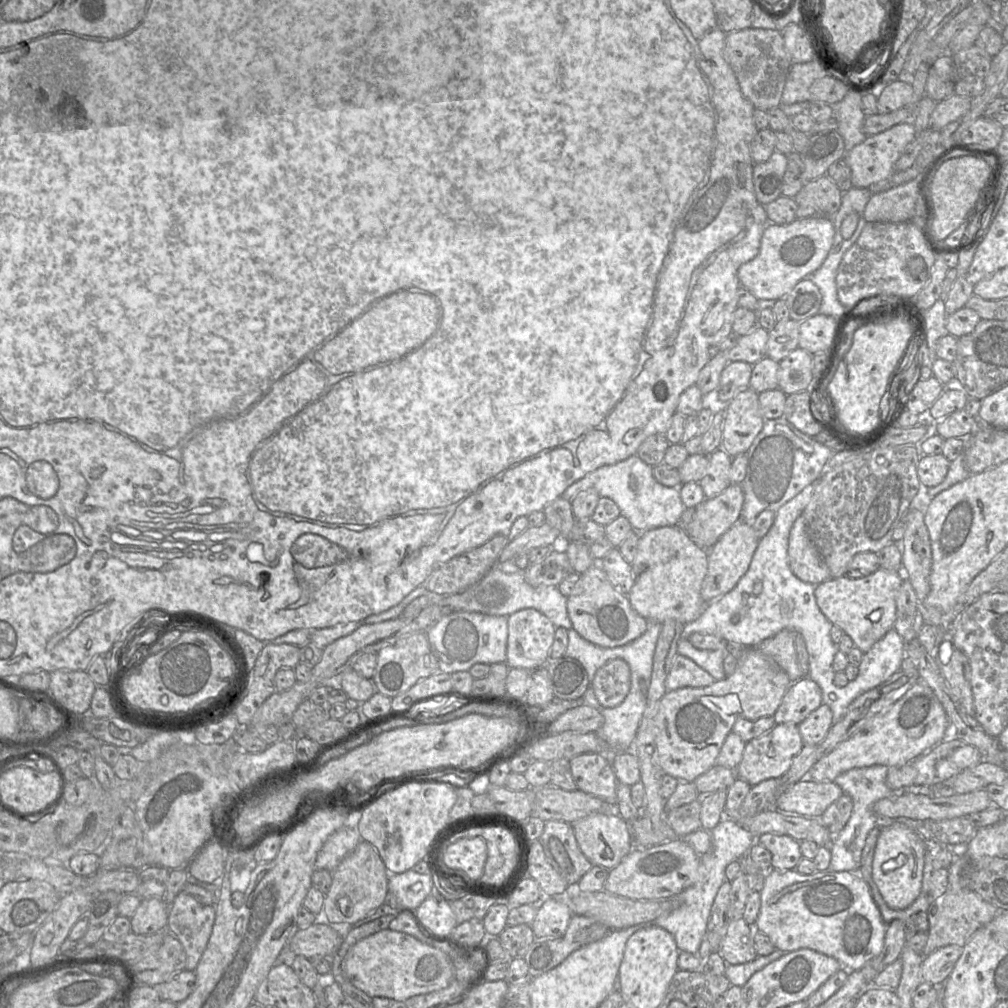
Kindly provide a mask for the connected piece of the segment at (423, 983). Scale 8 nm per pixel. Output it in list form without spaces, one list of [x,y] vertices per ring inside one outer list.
[[[387,928],[354,944],[343,960],[343,971],[355,987],[371,998],[405,1002],[410,997],[446,988],[453,977],[454,965],[441,950]]]

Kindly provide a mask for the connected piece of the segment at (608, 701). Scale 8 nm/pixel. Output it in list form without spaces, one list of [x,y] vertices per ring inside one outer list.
[[[613,659],[600,667],[593,679],[593,690],[598,702],[613,708],[623,702],[630,690],[630,668],[623,659]]]

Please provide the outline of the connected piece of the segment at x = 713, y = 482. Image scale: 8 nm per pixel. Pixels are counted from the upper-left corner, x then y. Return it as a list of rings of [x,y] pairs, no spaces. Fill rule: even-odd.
[[[722,448],[709,456],[709,466],[699,481],[705,498],[713,498],[722,493],[730,484],[732,457]]]

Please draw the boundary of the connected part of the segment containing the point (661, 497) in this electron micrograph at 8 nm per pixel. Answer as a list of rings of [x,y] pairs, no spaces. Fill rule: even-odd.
[[[637,455],[612,465],[604,465],[585,475],[570,485],[561,497],[571,501],[576,494],[587,489],[595,489],[600,497],[613,500],[620,509],[620,515],[627,518],[637,532],[676,526],[686,509],[680,498],[679,488],[666,487],[658,483],[653,475],[653,466],[646,464]]]

